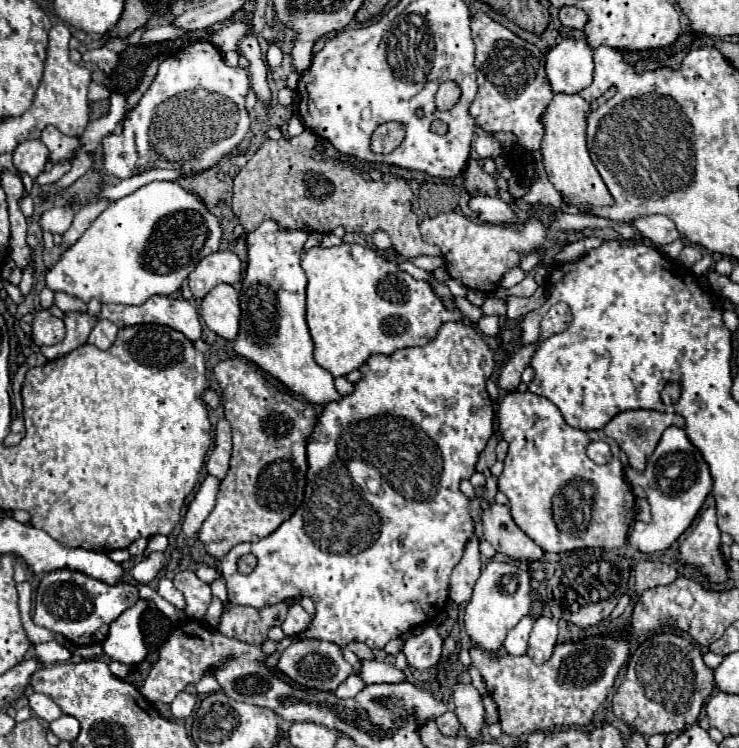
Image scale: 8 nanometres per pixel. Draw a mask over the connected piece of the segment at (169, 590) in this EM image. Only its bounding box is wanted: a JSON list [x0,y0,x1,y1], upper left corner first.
[157,576,185,608]

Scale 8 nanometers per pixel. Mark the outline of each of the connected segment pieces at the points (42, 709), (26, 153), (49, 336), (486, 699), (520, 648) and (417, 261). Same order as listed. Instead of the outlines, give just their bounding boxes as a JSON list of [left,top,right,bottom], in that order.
[[29,694,61,722],[13,140,47,180],[31,310,65,346],[483,694,499,726],[503,616,533,656],[411,256,443,272]]

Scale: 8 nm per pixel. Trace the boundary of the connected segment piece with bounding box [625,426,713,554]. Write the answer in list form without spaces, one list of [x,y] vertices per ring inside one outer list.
[[[667,428],[651,454],[647,468],[643,474],[635,472],[633,468],[625,470],[629,484],[639,484],[647,492],[647,500],[651,506],[651,524],[639,524],[629,534],[629,544],[645,554],[661,552],[669,548],[691,524],[697,516],[699,508],[703,506],[707,494],[711,492],[713,480],[705,460],[701,458],[699,450],[689,442],[687,434],[681,428]]]

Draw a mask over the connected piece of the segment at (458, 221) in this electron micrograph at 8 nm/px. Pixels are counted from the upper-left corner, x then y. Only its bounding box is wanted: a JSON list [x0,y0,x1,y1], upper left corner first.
[421,212,547,294]

